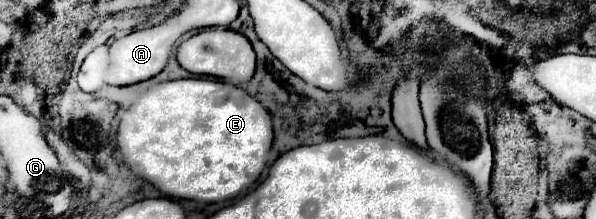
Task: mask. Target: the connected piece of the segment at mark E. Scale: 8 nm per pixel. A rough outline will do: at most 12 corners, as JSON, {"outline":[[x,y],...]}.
{"outline":[[215,79],[161,81],[117,149],[165,197],[221,203],[261,175],[267,109]]}

